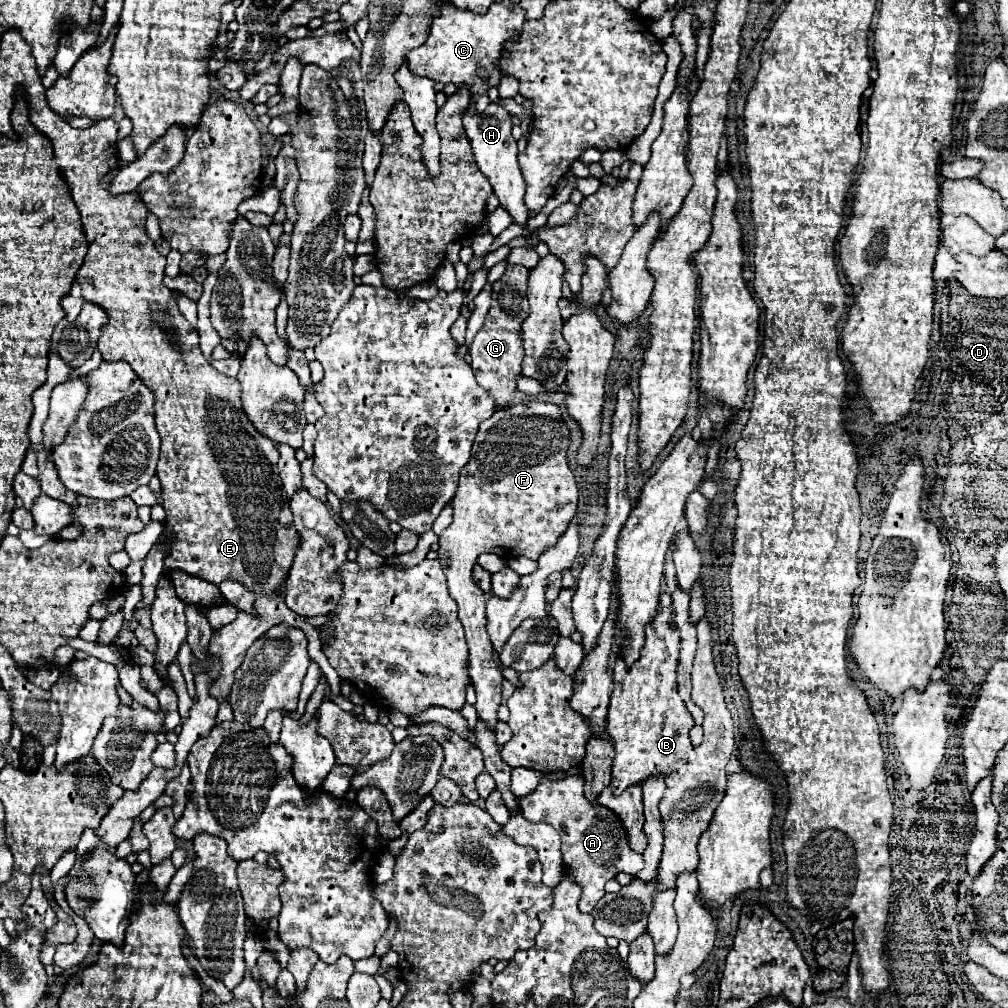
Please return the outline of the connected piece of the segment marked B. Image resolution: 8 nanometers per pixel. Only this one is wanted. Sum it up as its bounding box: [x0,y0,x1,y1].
[606,594,694,796]

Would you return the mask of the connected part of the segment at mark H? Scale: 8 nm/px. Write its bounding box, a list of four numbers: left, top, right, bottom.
[464,104,528,228]

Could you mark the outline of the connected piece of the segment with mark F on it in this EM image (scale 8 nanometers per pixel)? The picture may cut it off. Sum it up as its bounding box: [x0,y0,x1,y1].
[438,400,578,730]

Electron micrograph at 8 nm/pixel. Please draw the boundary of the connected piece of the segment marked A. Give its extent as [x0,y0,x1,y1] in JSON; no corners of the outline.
[520,776,644,914]

